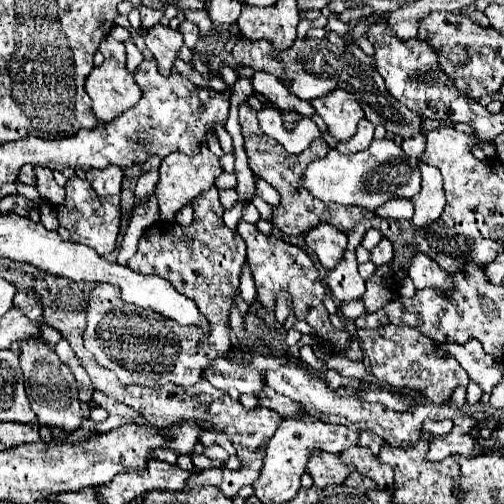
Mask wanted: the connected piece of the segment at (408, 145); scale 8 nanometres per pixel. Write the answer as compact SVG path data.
M419 133L417 137L403 141L403 143L401 143L401 147L403 147L403 151L405 151L409 157L419 159L419 157L421 157L421 153L425 151L425 135L421 135L421 133Z

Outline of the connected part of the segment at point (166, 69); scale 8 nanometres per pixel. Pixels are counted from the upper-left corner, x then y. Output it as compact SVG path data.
M155 25L153 29L149 29L149 33L145 37L145 43L153 51L153 55L155 55L159 72L162 75L169 75L171 69L173 69L175 55L179 51L179 47L183 45L181 33L169 29L169 27Z

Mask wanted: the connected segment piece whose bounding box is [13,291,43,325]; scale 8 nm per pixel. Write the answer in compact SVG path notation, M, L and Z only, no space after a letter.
M17 291L15 293L15 299L13 299L15 307L21 309L21 313L25 313L33 323L37 325L43 325L43 311L41 311L41 305L39 301L31 295L31 293L25 293L25 291Z

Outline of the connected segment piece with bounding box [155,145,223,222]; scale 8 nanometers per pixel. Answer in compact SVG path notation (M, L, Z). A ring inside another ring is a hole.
M205 145L201 147L201 151L195 157L187 157L183 153L171 153L169 157L165 157L161 161L159 181L157 181L157 187L155 187L155 197L157 197L157 203L159 203L161 219L173 222L175 213L181 211L185 205L189 205L199 193L211 189L213 183L215 183L215 177L221 175L221 173L223 173L223 169L221 169L219 159Z

